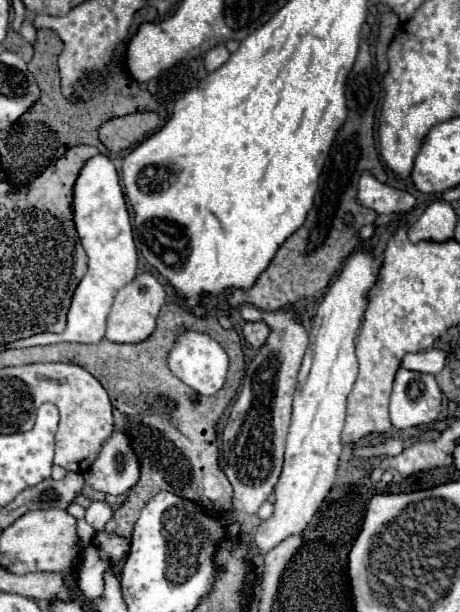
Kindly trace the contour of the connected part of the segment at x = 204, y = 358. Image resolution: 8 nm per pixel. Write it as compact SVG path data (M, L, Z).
M186 329L184 333L178 335L178 339L168 355L168 367L190 389L198 391L200 395L214 395L216 391L222 389L222 385L226 381L228 355L222 349L222 345L218 341L214 341L208 333Z

